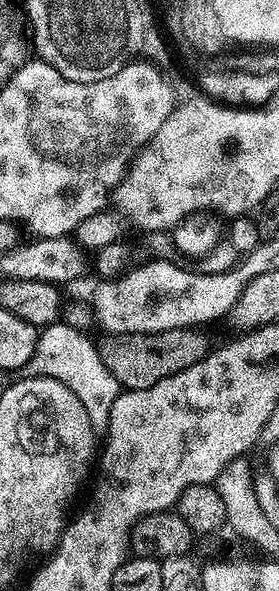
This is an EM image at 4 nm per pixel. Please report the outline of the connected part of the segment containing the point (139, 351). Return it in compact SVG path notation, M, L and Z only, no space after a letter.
M201 328L160 331L154 334L120 334L101 342L104 363L123 390L150 389L156 383L200 363L211 352L210 341Z

